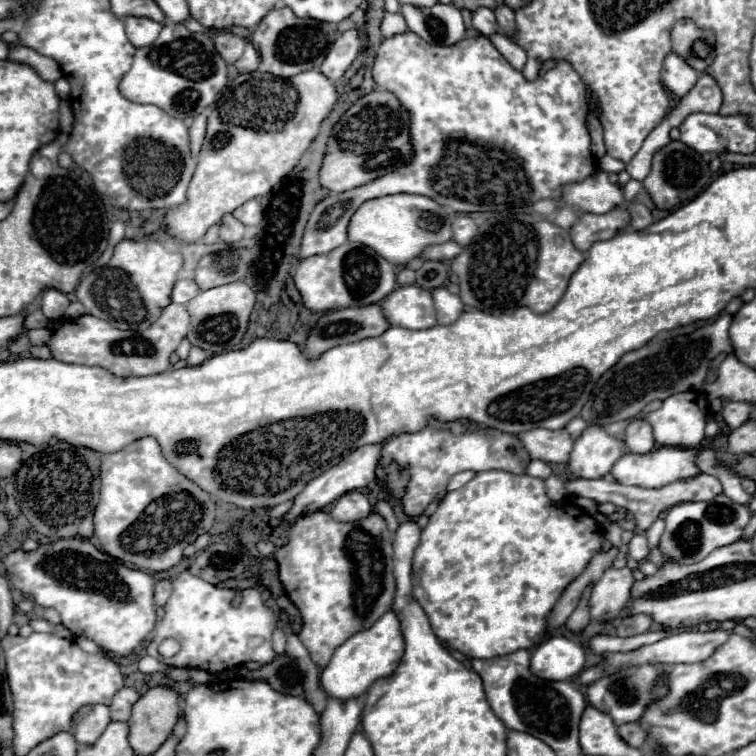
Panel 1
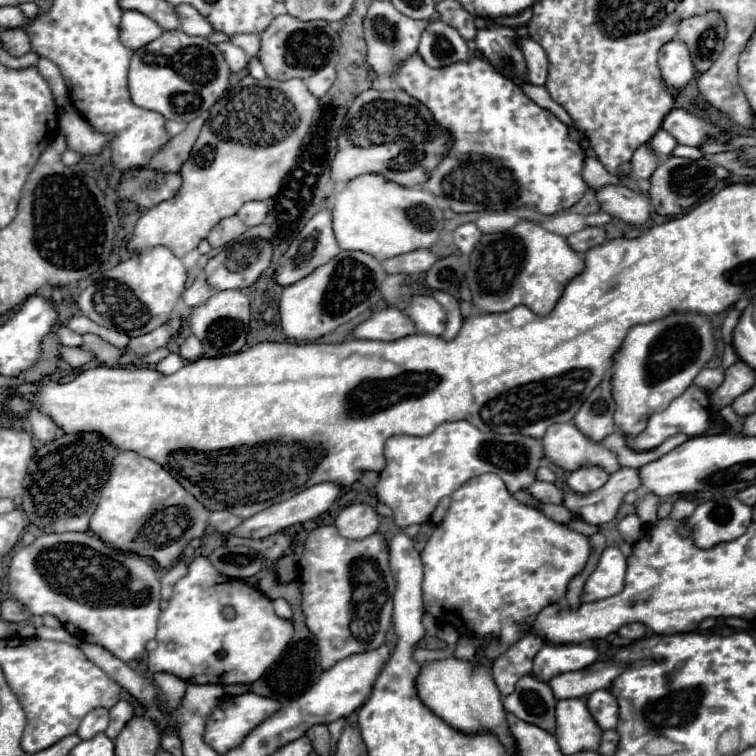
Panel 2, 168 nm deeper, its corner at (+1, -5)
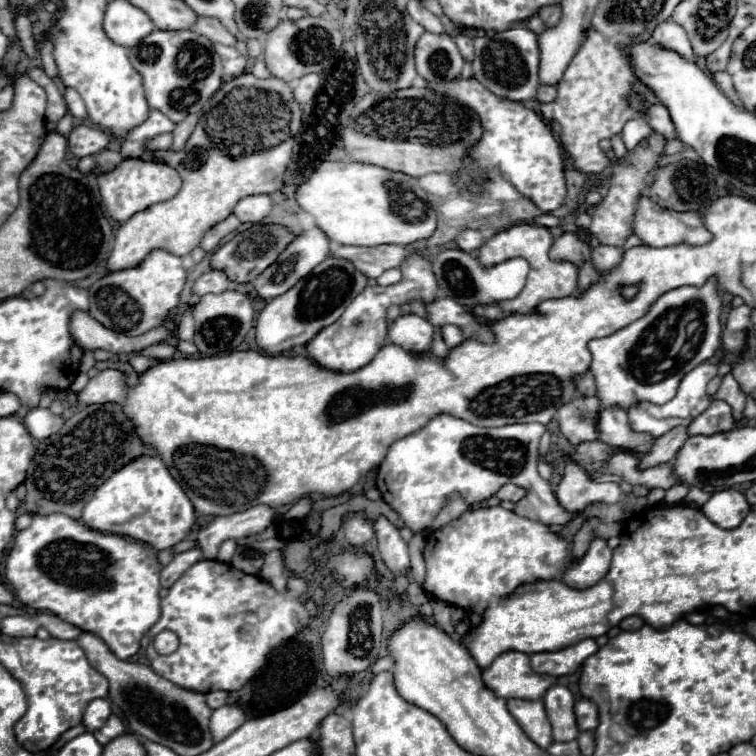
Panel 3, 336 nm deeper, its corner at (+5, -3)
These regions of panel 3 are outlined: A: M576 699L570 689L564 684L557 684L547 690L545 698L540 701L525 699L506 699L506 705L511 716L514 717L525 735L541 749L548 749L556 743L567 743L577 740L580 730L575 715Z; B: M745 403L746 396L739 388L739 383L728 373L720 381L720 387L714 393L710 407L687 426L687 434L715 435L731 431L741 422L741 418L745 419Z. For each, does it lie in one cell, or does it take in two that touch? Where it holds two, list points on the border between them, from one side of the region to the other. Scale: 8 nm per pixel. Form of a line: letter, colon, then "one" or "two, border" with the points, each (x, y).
A: two, border (542, 700), (548, 721), (554, 741)
B: two, border (713, 399), (720, 399), (726, 402), (730, 406), (732, 415), (738, 421)

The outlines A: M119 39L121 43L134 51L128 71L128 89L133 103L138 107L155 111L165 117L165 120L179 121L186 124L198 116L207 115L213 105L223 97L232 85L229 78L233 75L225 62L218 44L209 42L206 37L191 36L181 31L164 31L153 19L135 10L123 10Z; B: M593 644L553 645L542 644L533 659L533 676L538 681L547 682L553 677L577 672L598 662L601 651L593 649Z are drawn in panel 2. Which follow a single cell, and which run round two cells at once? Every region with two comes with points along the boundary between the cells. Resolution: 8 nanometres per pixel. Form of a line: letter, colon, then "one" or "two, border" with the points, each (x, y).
A: two, border (164, 31), (155, 40), (151, 40), (134, 52)
B: one

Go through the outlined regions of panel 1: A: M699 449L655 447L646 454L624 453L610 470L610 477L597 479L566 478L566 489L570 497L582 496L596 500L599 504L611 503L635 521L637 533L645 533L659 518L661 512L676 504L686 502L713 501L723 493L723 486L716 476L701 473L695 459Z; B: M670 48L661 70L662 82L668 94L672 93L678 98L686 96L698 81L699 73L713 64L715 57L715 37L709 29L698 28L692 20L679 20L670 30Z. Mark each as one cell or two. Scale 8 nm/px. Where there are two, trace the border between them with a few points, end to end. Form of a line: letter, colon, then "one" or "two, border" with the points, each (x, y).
A: two, border (701, 473), (675, 479), (659, 487), (620, 483), (609, 477)
B: two, border (670, 51), (672, 50), (679, 55), (698, 73)

